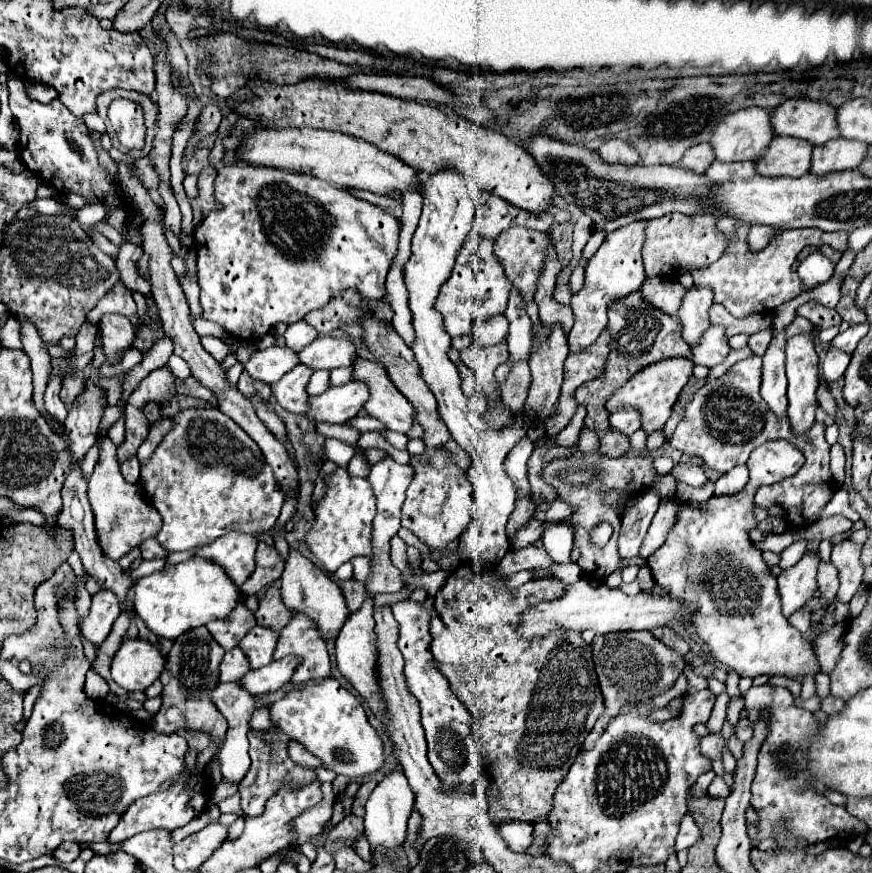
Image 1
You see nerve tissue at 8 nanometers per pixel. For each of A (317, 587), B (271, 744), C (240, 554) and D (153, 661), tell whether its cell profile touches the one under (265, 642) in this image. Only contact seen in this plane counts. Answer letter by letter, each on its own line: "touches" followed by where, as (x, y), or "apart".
A: apart
B: apart
C: apart
D: apart

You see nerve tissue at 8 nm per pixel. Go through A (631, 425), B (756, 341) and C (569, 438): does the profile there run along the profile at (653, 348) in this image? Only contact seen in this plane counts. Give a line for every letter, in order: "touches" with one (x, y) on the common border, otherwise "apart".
A: touches (613, 429)
B: apart
C: touches (584, 407)

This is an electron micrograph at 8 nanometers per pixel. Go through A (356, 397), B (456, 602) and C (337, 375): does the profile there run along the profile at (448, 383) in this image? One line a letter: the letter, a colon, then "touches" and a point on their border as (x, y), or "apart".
A: apart
B: touches (486, 566)
C: apart

